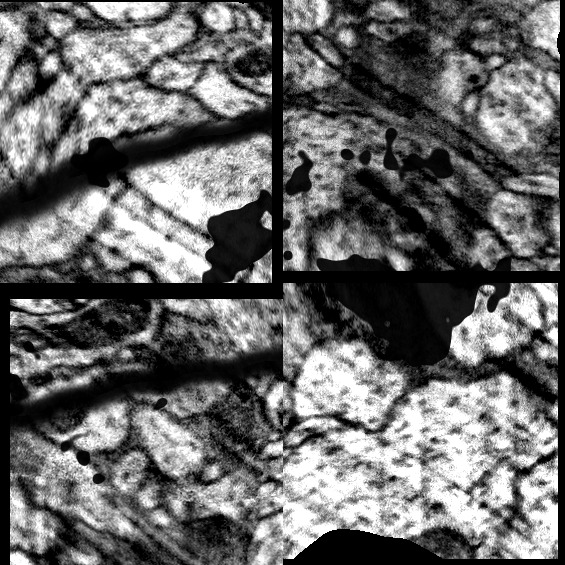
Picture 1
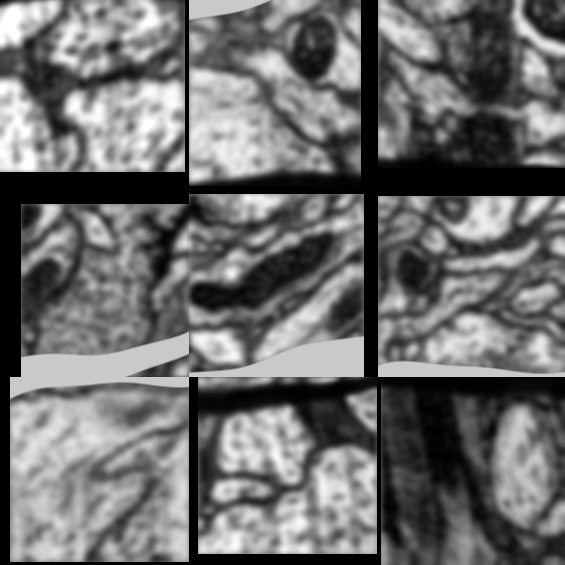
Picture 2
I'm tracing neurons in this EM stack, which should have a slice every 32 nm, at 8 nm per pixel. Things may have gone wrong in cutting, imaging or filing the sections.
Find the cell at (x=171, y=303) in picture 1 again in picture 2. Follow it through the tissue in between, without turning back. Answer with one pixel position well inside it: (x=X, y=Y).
(x=95, y=231)

